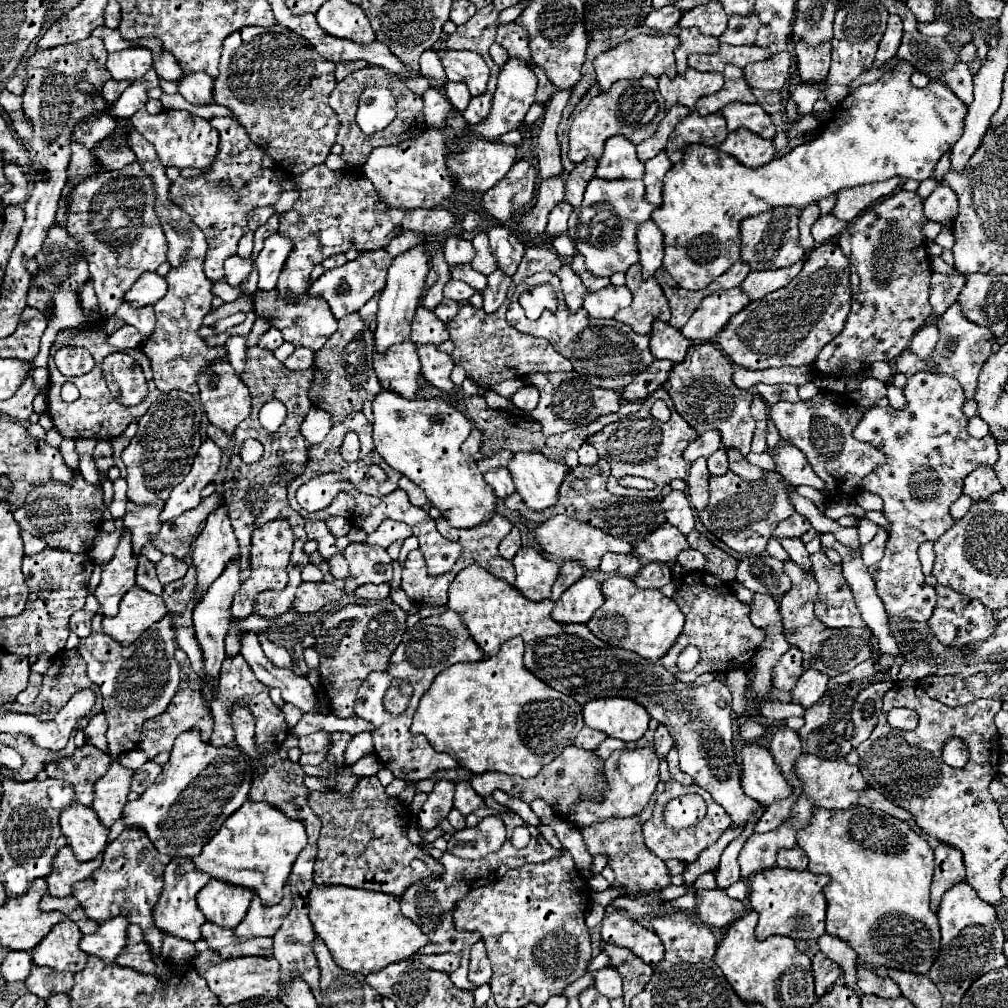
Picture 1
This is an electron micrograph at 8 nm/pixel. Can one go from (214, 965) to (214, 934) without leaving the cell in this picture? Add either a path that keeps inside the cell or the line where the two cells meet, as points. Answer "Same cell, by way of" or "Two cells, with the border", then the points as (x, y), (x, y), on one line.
Two cells, with the border (209, 950), (219, 953), (222, 957), (225, 957), (226, 959), (232, 957), (240, 958), (247, 956), (273, 956)

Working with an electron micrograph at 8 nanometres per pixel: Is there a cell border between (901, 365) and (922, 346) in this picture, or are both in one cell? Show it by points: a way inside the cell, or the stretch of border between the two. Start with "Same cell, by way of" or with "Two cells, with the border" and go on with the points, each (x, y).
Two cells, with the border (909, 349), (913, 354), (916, 354), (926, 364), (927, 370)

